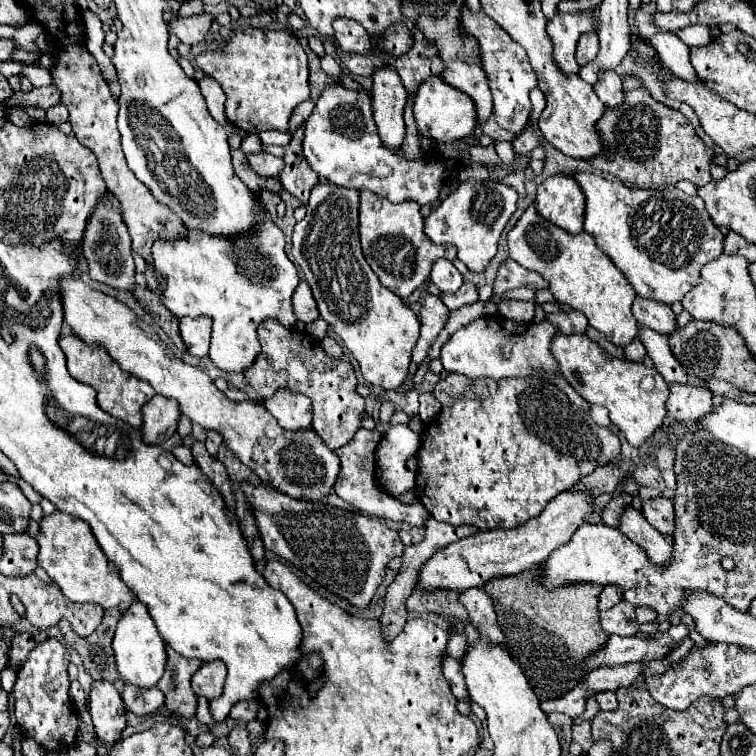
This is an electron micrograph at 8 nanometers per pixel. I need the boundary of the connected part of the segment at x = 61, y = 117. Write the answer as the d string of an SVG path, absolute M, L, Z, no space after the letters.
M58 104L58 106L52 106L46 110L46 117L50 123L60 124L68 121L69 113L62 104Z

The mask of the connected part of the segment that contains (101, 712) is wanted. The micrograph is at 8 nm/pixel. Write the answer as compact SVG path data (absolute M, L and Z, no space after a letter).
M94 680L90 688L88 710L94 722L96 736L112 746L126 726L126 710L116 686L106 680Z

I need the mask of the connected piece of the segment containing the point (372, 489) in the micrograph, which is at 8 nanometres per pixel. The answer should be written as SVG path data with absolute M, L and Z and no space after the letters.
M360 428L356 432L354 440L350 444L346 444L342 450L336 452L340 456L340 462L342 462L342 470L338 474L336 488L334 488L336 494L344 502L358 508L362 514L368 514L368 516L374 516L374 518L380 518L380 520L394 520L394 522L408 522L412 526L424 526L424 520L428 518L428 512L420 502L416 502L412 506L406 506L398 498L386 494L386 490L382 490L382 486L376 482L374 452L378 448L378 442L380 442L380 432L378 430L372 430L372 434L370 434L370 430Z

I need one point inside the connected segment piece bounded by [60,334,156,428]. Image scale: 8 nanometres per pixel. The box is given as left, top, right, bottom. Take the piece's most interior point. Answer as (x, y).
(122, 395)

